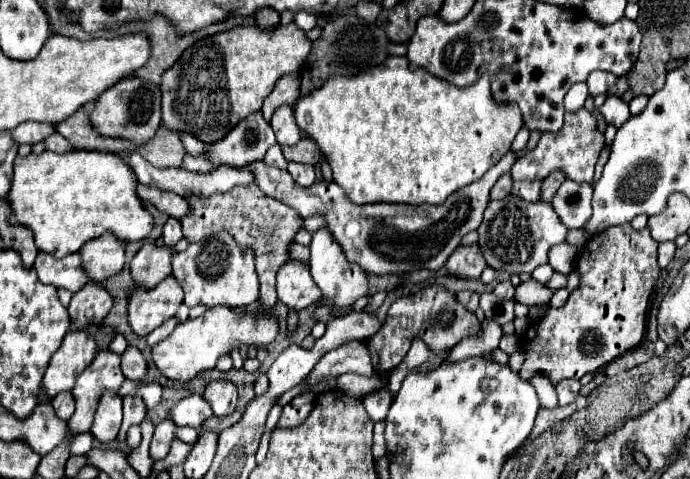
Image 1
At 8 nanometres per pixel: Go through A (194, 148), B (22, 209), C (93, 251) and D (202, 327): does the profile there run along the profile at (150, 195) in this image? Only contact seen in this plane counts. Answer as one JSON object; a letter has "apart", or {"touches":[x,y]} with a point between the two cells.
{"A":"apart","B":{"touches":[140,195]},"C":"apart","D":"apart"}

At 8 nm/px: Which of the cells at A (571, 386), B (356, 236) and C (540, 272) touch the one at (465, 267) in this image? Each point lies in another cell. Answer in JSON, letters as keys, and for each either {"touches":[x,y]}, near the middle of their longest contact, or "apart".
{"A":"apart","B":{"touches":[451,254]},"C":"apart"}

